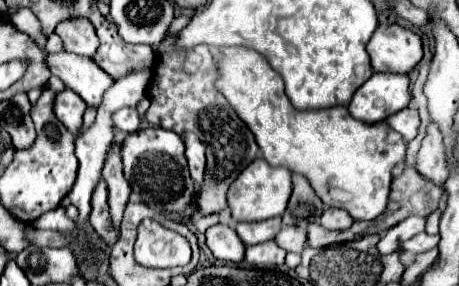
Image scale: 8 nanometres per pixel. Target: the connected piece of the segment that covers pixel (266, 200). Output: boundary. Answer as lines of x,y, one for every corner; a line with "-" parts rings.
256,158
250,166
246,166
236,182
232,182
228,190
228,208
232,212
234,222
260,222
274,216
282,216
286,210
288,198
292,194
292,180
286,168
274,168
264,158

